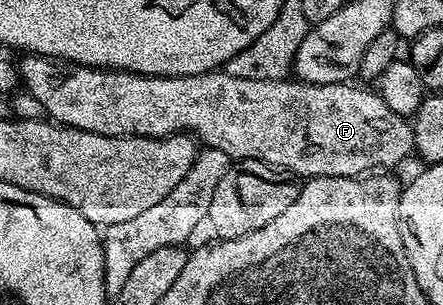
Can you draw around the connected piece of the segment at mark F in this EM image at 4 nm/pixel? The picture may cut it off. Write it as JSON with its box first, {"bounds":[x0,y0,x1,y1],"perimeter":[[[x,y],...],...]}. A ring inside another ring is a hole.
{"bounds":[17,54,415,179],"perimeter":[[[27,54],[20,57],[17,65],[19,77],[24,91],[32,94],[44,105],[46,117],[59,123],[60,126],[72,126],[85,132],[97,132],[101,136],[145,136],[146,138],[167,138],[171,134],[188,133],[194,136],[204,147],[225,152],[228,159],[242,160],[256,158],[259,162],[267,162],[280,170],[289,170],[300,179],[308,178],[354,178],[366,175],[376,168],[391,168],[407,157],[412,157],[415,148],[415,137],[411,131],[411,122],[404,115],[393,112],[385,100],[374,89],[362,90],[356,84],[338,82],[337,84],[321,84],[312,86],[298,80],[241,80],[237,76],[229,76],[226,72],[194,74],[180,78],[152,78],[149,74],[130,74],[128,70],[103,70],[99,66],[79,66],[76,62],[63,62],[60,58],[44,58],[42,54]]]}

